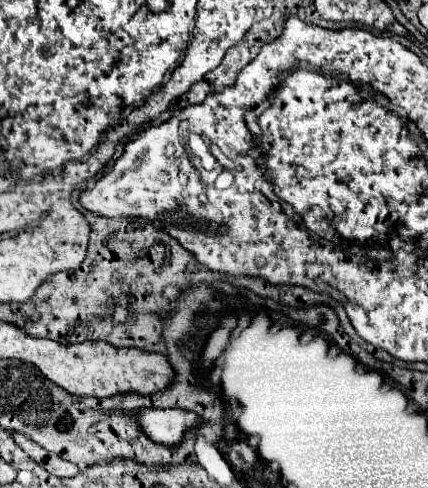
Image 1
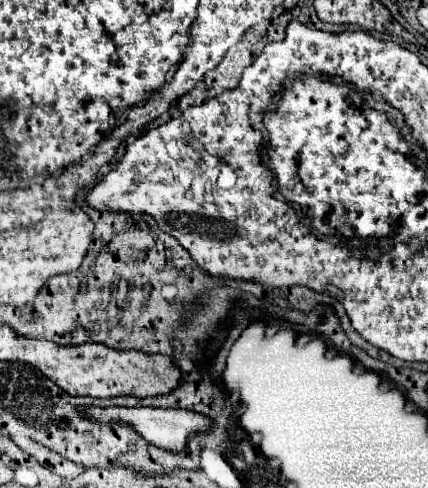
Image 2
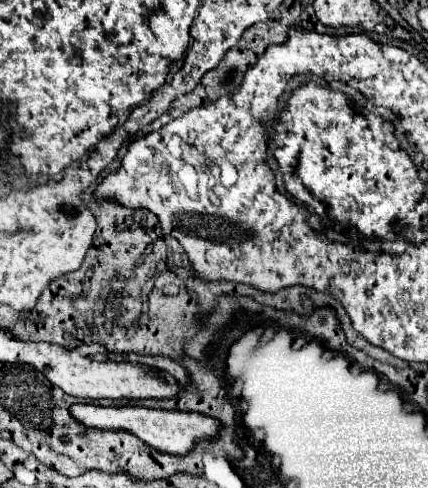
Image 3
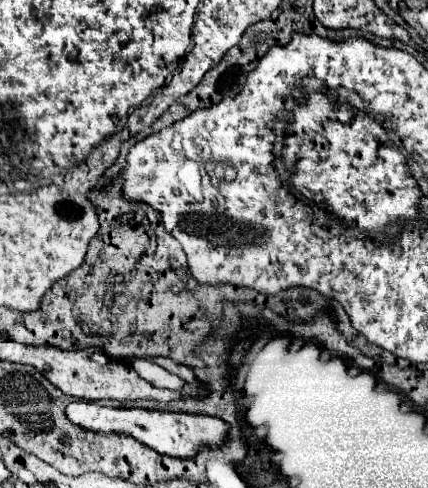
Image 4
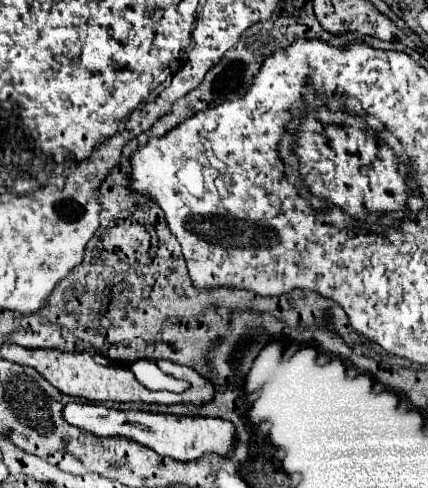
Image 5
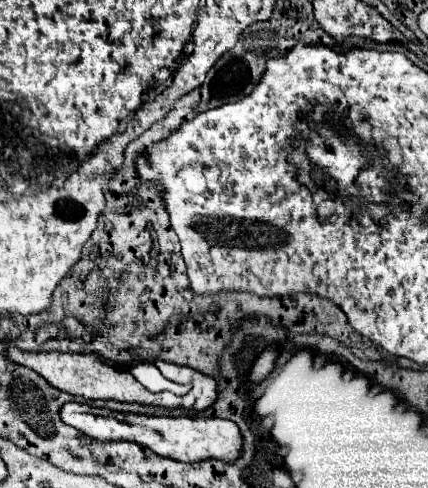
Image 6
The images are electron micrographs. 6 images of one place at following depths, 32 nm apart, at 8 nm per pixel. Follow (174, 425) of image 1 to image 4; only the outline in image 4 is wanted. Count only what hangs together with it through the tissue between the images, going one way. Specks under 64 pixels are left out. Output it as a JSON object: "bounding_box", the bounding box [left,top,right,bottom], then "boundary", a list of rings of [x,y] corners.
{"bounding_box":[66,402,228,458],"boundary":[[[72,402],[66,408],[68,418],[94,432],[122,432],[130,434],[142,444],[150,446],[160,454],[168,454],[174,458],[192,458],[202,446],[214,448],[226,440],[228,424],[202,414],[182,414],[182,412],[158,412],[158,410],[142,410],[142,408],[106,408],[92,402]]]}

